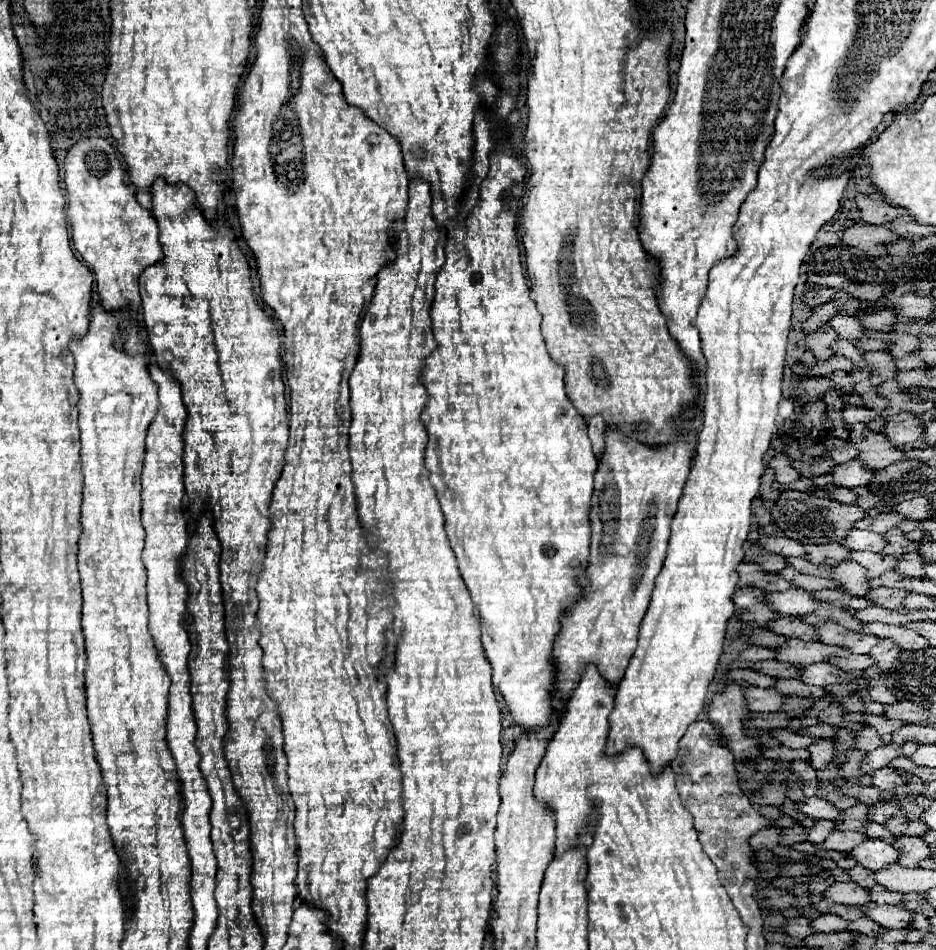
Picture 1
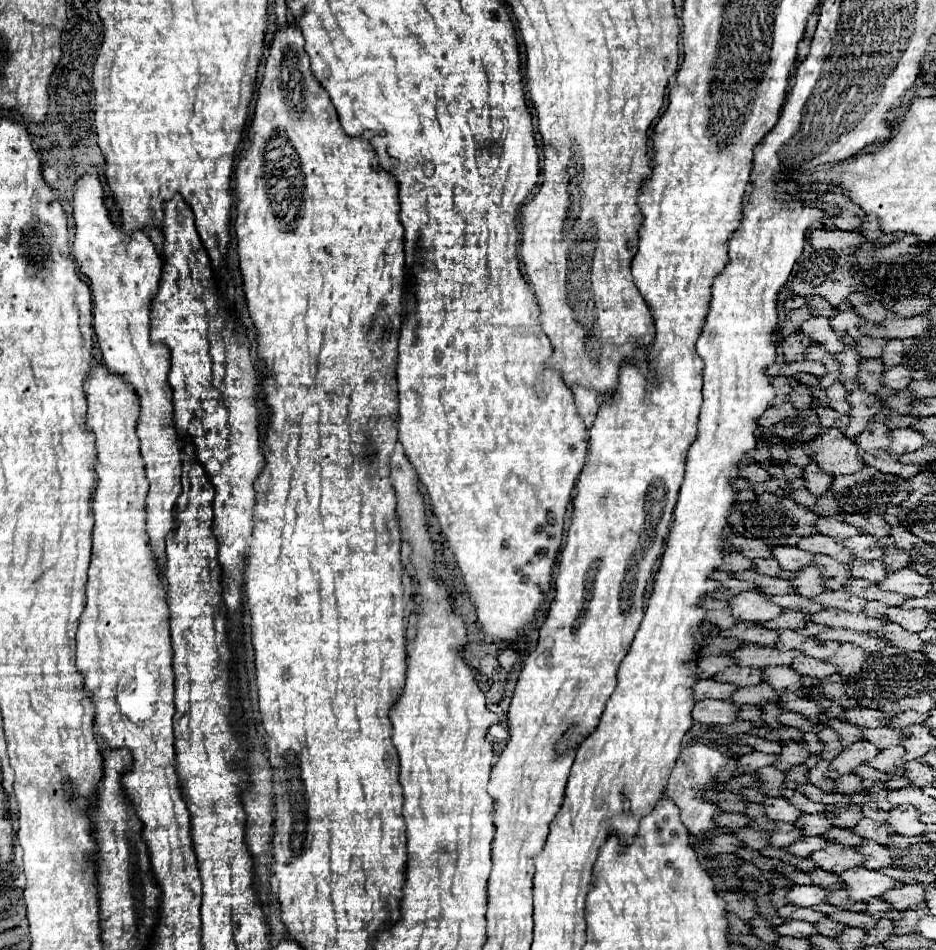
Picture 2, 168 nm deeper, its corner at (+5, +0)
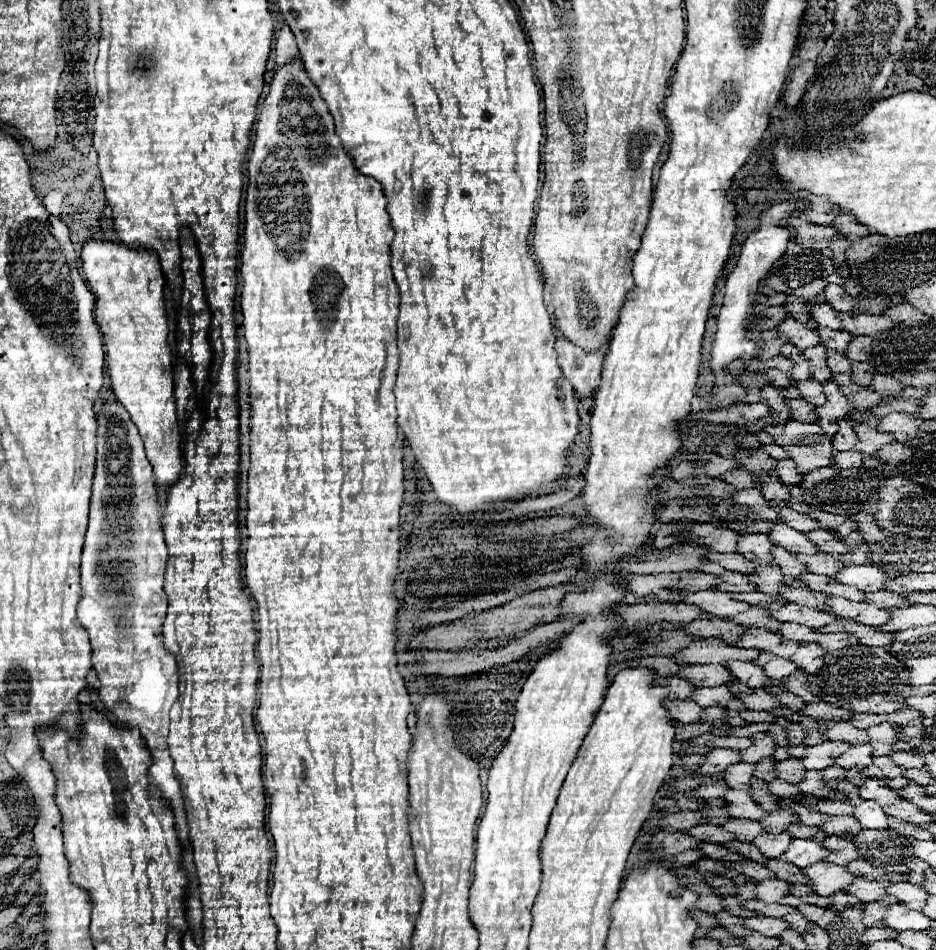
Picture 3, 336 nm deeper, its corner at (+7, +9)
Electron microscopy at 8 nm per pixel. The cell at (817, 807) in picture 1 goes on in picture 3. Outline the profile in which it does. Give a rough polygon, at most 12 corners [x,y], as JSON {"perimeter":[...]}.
{"perimeter":[[727,790],[723,800],[729,818],[763,820],[745,790]]}

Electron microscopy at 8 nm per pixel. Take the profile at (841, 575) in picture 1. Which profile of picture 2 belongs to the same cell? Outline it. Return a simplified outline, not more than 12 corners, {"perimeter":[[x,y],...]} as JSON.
{"perimeter":[[817,565],[797,571],[795,593],[817,597],[825,591],[825,577]]}

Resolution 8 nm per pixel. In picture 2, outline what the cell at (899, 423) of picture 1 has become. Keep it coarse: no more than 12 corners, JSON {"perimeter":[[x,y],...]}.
{"perimeter":[[871,423],[855,441],[863,451],[891,445],[887,425]]}

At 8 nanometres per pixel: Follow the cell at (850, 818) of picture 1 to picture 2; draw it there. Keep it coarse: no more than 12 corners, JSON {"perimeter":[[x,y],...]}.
{"perimeter":[[825,813],[803,815],[795,825],[805,835],[825,835],[833,827]]}

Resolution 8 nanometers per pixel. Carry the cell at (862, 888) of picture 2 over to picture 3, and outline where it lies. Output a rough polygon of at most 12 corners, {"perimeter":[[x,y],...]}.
{"perimeter":[[817,862],[801,872],[817,896],[831,896],[855,880],[845,866]]}

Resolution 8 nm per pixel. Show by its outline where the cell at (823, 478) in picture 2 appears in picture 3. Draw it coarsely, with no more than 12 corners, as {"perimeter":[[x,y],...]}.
{"perimeter":[[789,458],[777,460],[773,476],[781,484],[801,482],[801,474],[795,472]]}

